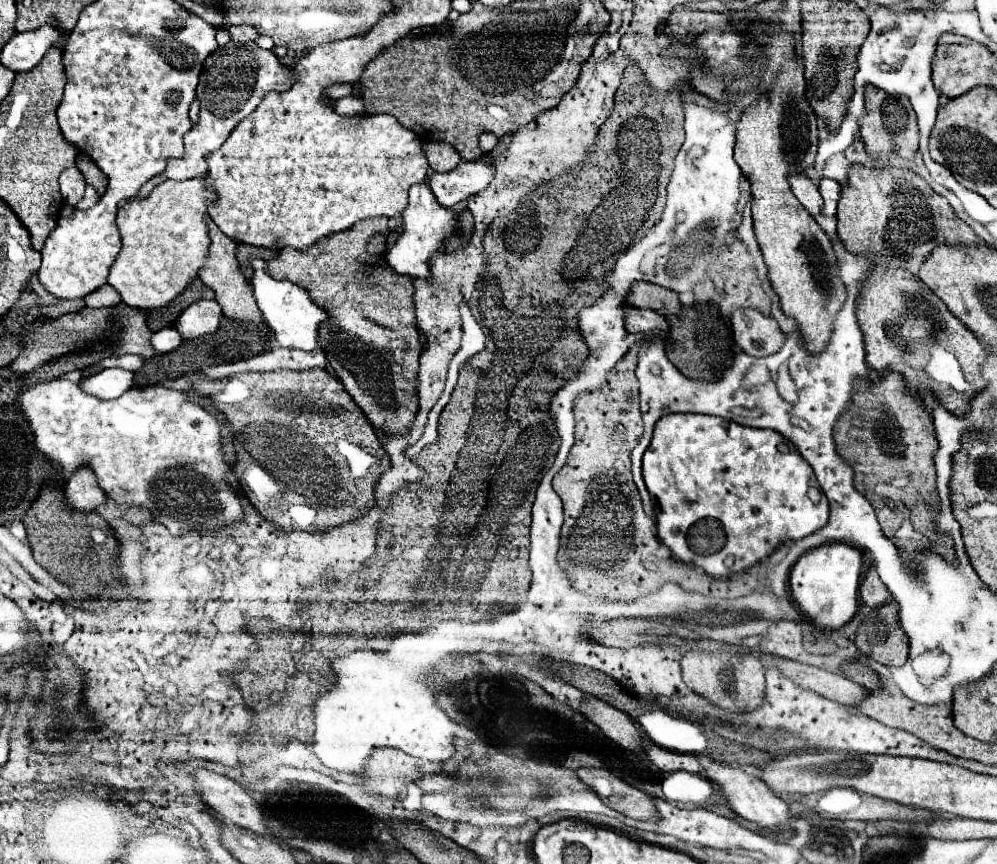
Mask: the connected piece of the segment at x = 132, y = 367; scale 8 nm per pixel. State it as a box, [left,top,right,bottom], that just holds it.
[98,354,145,372]

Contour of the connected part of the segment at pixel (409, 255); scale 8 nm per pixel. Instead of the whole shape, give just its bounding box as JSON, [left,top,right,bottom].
[387,184,457,278]

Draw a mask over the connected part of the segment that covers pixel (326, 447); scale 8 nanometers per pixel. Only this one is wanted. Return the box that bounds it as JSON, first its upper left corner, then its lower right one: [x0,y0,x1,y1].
[193,368,391,530]

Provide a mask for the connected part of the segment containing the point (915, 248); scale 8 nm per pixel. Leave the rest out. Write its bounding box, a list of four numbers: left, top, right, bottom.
[837,166,981,258]

